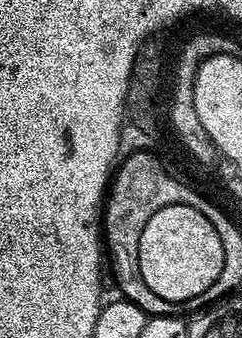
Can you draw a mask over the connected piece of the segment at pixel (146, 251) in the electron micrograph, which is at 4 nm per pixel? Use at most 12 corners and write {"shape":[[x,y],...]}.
{"shape":[[201,209],[158,210],[138,242],[147,285],[174,303],[210,290],[222,242]]}

